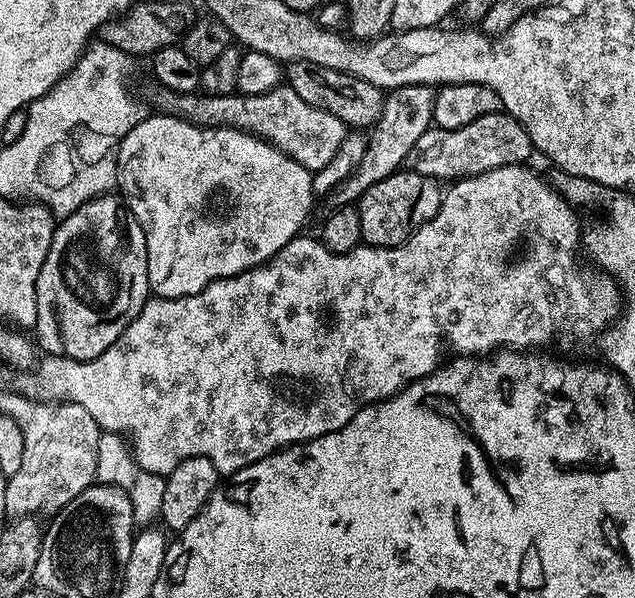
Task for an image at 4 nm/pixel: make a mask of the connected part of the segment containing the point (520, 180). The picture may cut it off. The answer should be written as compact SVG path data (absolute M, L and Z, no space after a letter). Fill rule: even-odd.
M527 164L502 166L496 170L486 170L484 174L478 174L476 177L465 177L463 180L457 180L455 183L449 184L447 186L449 189L446 189L446 192L441 196L440 210L436 212L434 219L430 219L425 225L417 227L408 236L407 241L403 245L395 245L393 249L378 249L374 245L361 244L360 248L352 249L348 253L332 253L324 246L323 241L317 239L315 236L312 236L312 238L307 237L307 235L301 235L294 238L290 243L286 243L286 247L282 247L282 251L278 251L278 255L271 257L265 265L258 265L254 269L248 269L245 273L239 273L233 277L220 277L194 295L186 295L185 297L149 296L148 301L142 307L142 311L138 311L138 315L126 327L126 331L122 331L122 335L118 335L116 342L110 347L106 347L106 351L102 351L102 355L98 355L89 361L75 361L69 357L45 356L37 364L36 368L25 376L28 378L24 381L22 391L25 396L31 397L33 400L41 403L67 403L83 407L85 411L90 411L90 415L96 420L101 430L121 435L126 434L127 440L132 446L132 451L136 455L136 462L146 471L166 475L170 471L174 471L174 467L178 467L178 463L182 463L186 459L190 459L191 457L205 457L206 459L210 459L210 463L214 463L214 467L221 475L231 475L258 459L268 457L272 453L277 453L279 449L288 448L289 445L300 445L303 441L309 441L327 433L339 433L340 428L346 423L350 423L350 419L354 419L354 415L358 415L360 409L365 409L367 405L375 405L378 401L387 401L389 397L394 396L400 390L411 385L413 381L417 381L423 377L430 377L432 372L441 364L442 358L440 358L440 352L444 349L444 341L453 349L453 354L456 355L492 355L497 351L507 349L512 351L540 351L543 350L543 345L554 344L563 333L577 333L580 337L592 337L596 332L599 334L613 320L612 293L608 289L602 290L601 293L595 293L588 286L588 281L584 278L583 271L580 270L580 261L576 258L576 252L582 249L582 229L580 233L580 221L576 218L575 213L577 210L574 208L573 202L569 201L560 192L559 188L552 186L551 189L534 170L528 168Z

